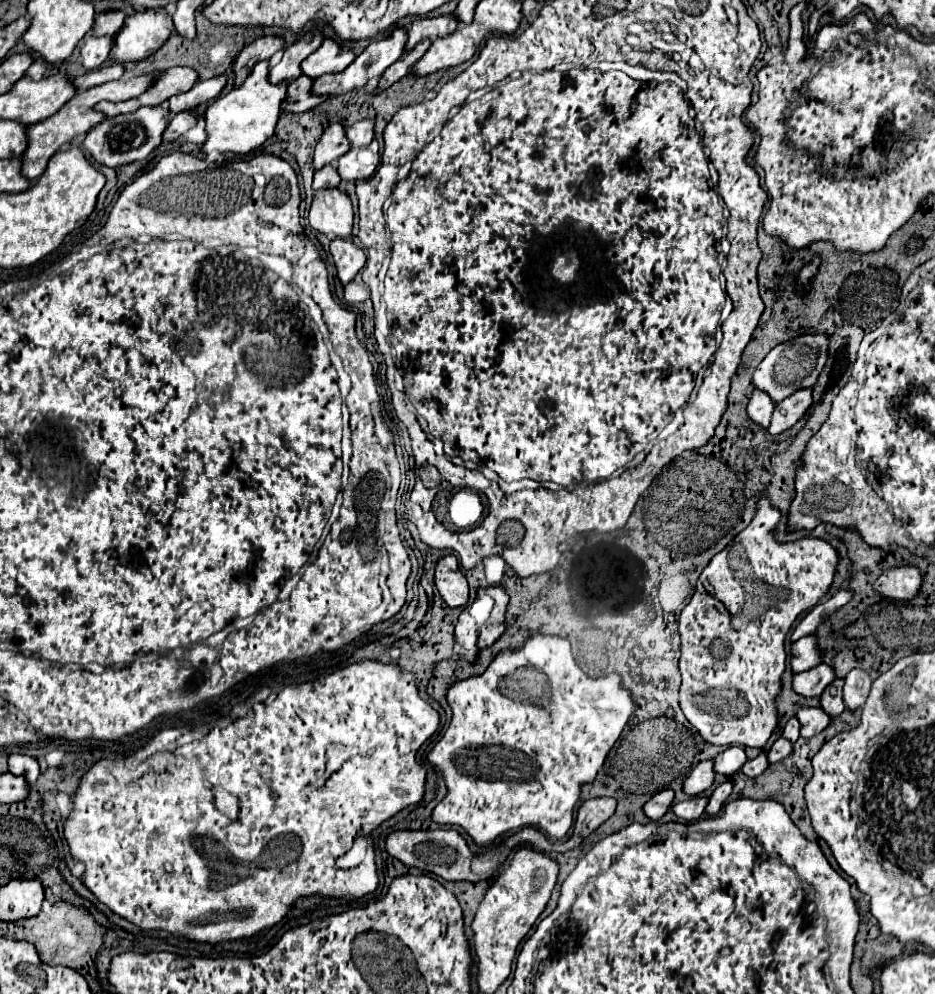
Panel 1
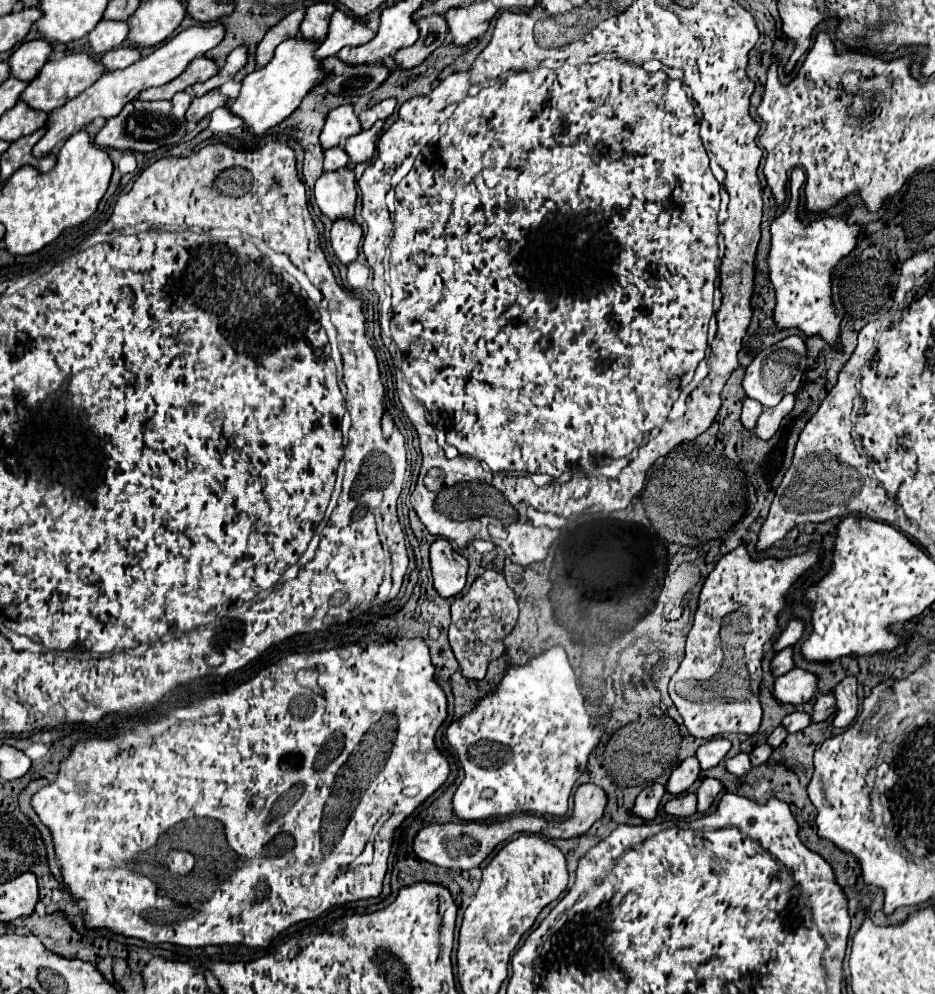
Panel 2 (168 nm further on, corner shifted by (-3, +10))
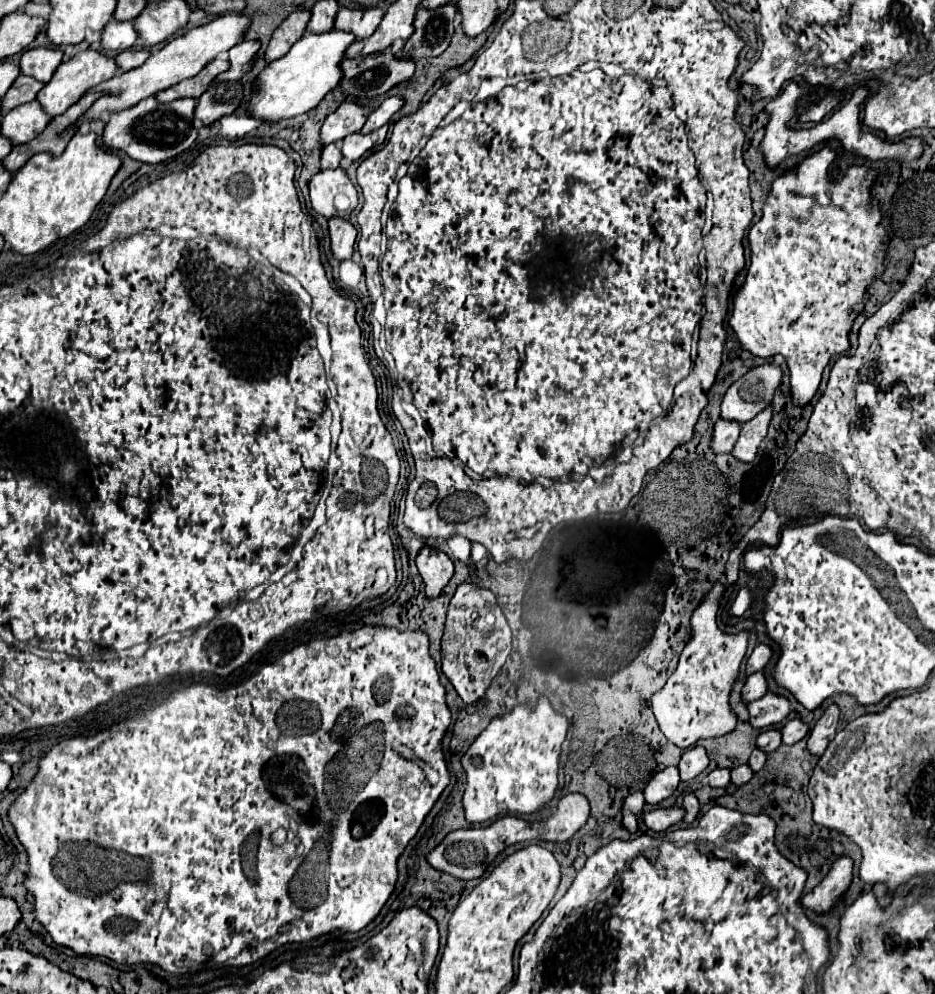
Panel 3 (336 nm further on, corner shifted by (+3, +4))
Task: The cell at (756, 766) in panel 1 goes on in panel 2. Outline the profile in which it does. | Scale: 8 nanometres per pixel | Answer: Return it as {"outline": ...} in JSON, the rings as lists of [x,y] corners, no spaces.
{"outline":[[[741,752],[741,754],[737,754],[735,758],[727,760],[727,762],[725,762],[725,768],[727,768],[729,772],[737,774],[737,776],[743,776],[743,774],[747,774],[747,772],[753,768],[753,764],[751,764],[751,760],[749,760],[749,754]]]}

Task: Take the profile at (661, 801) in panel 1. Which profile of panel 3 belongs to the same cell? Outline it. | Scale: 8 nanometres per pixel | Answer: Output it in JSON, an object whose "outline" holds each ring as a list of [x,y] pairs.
{"outline":[[[633,792],[625,798],[625,804],[623,804],[623,826],[629,830],[629,832],[637,832],[637,816],[641,814],[645,806],[645,800],[643,800],[643,792]]]}

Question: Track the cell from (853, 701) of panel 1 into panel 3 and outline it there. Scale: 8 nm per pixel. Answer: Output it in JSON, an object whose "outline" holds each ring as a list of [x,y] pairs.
{"outline":[[[829,706],[823,716],[817,720],[817,724],[813,726],[813,730],[809,732],[809,740],[807,740],[807,750],[813,756],[821,756],[827,748],[827,744],[833,740],[835,732],[837,732],[837,722],[839,722],[839,708],[837,706]]]}

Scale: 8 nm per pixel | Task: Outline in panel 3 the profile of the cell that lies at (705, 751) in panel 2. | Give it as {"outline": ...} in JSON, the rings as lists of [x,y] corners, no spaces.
{"outline":[[[691,746],[683,752],[681,756],[681,762],[679,762],[679,776],[681,780],[691,780],[695,778],[697,774],[701,774],[709,764],[709,758],[707,758],[707,752],[703,746]]]}

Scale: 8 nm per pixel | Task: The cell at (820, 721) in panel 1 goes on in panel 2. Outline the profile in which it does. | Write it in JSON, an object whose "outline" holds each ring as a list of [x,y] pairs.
{"outline":[[[797,710],[797,712],[793,712],[793,714],[789,714],[789,716],[783,718],[783,726],[787,728],[789,734],[807,728],[811,722],[813,722],[811,720],[811,714],[809,712],[801,712],[801,710]]]}

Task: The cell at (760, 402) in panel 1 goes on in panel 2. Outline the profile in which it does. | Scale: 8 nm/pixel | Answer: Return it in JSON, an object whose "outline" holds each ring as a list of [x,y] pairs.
{"outline":[[[745,398],[743,400],[743,412],[741,412],[741,422],[745,428],[755,428],[761,412],[765,408],[761,404],[757,404],[757,400],[751,400],[751,398]]]}

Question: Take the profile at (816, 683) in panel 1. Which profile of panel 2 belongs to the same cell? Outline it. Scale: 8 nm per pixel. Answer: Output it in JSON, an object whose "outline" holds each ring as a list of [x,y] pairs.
{"outline":[[[793,668],[775,680],[775,698],[781,704],[803,704],[817,692],[817,674]]]}

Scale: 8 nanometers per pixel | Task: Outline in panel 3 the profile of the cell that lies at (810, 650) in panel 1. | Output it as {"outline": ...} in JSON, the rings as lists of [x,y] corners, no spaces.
{"outline":[[[755,672],[747,678],[743,690],[741,690],[741,700],[745,700],[747,704],[765,696],[767,692],[767,678],[763,676],[763,672]]]}

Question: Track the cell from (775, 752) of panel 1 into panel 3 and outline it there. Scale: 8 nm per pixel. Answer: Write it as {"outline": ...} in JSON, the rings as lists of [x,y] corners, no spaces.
{"outline":[[[743,764],[743,766],[735,766],[735,768],[731,770],[731,782],[733,782],[735,786],[743,786],[743,784],[747,784],[747,782],[751,780],[751,776],[753,776],[753,772],[751,772],[751,768],[749,768],[747,764]]]}

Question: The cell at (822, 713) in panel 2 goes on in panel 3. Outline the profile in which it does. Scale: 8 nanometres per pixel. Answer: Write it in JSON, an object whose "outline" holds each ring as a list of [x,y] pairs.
{"outline":[[[799,718],[789,720],[789,722],[781,728],[781,742],[787,744],[787,746],[791,746],[791,744],[799,742],[799,740],[807,734],[807,730],[809,730],[809,728],[807,728]]]}

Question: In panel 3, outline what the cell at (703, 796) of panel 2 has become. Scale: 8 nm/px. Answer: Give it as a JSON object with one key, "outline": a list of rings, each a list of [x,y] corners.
{"outline":[[[687,794],[687,796],[683,798],[683,810],[685,810],[683,820],[685,820],[687,824],[691,824],[691,822],[697,818],[697,814],[699,814],[699,802],[697,802],[697,798],[695,798],[693,794]]]}

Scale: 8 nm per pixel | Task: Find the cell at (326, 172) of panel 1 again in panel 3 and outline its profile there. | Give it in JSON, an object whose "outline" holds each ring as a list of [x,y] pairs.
{"outline":[[[327,144],[321,154],[321,168],[339,168],[341,162],[341,150],[337,144]]]}

